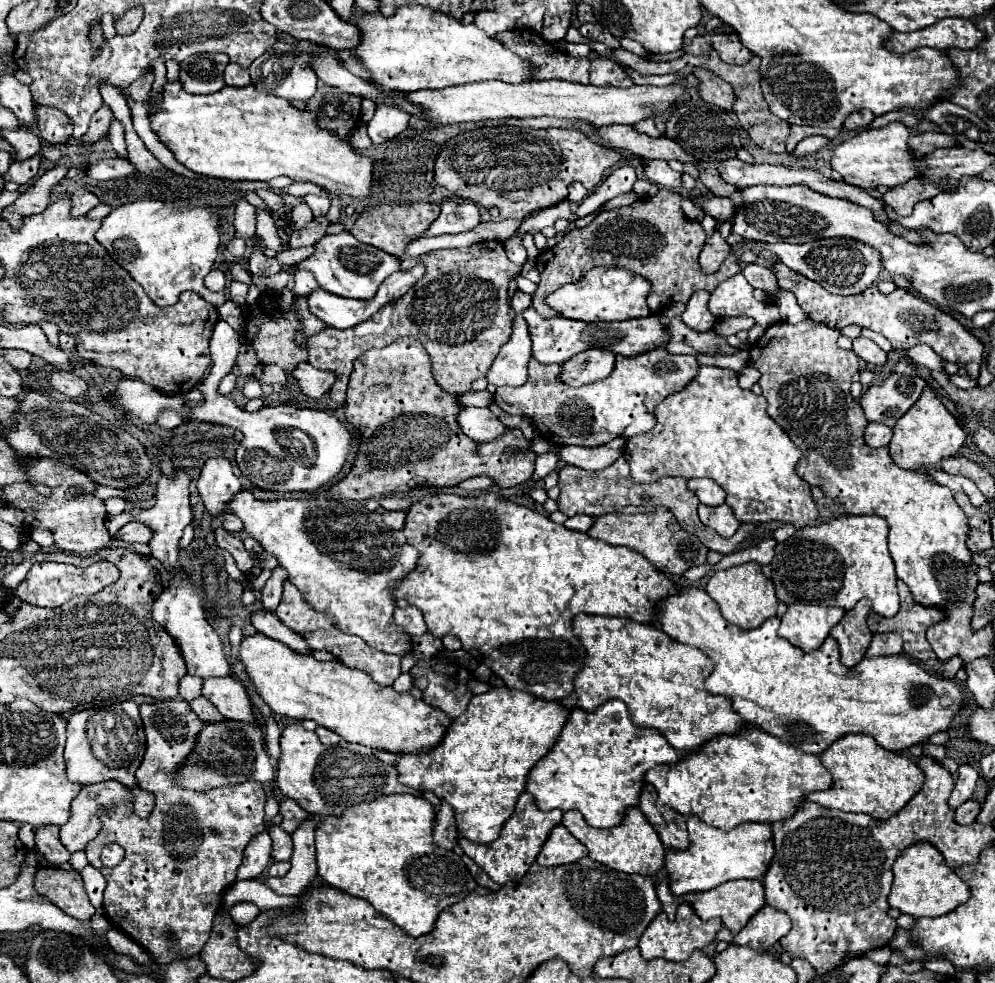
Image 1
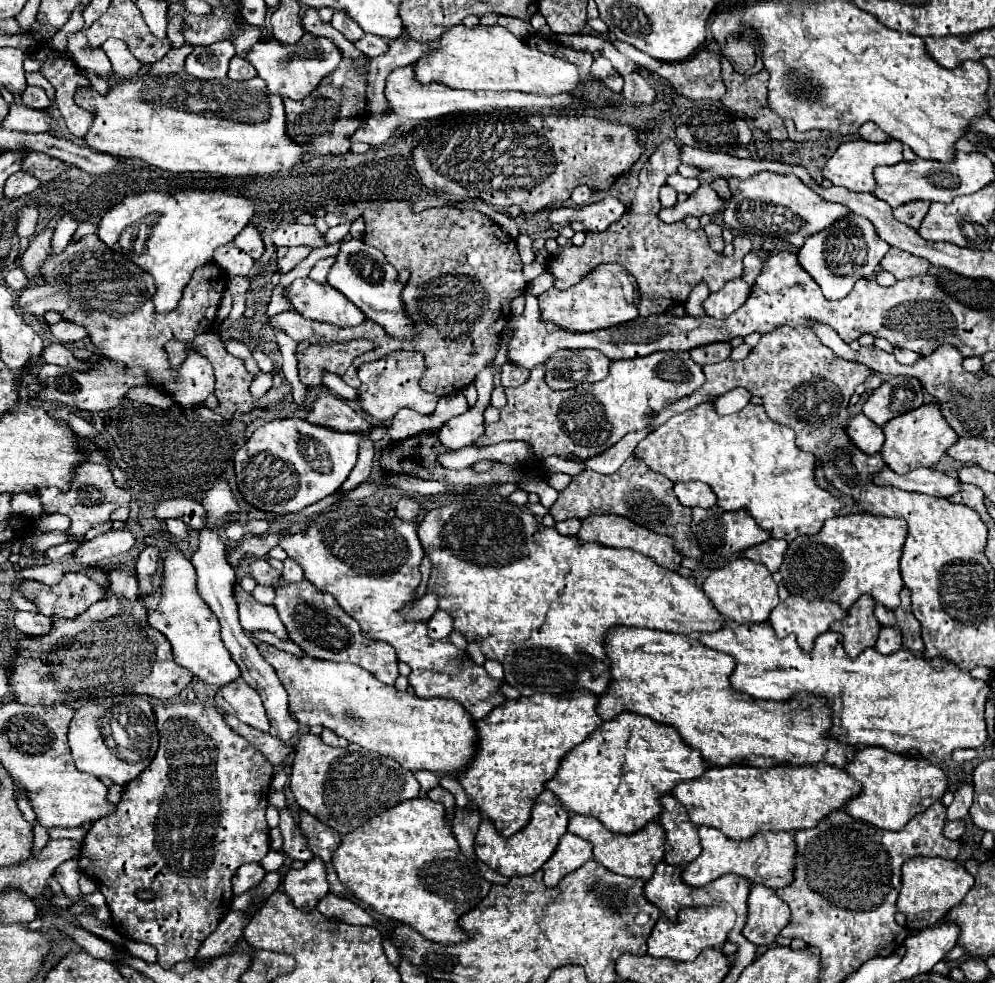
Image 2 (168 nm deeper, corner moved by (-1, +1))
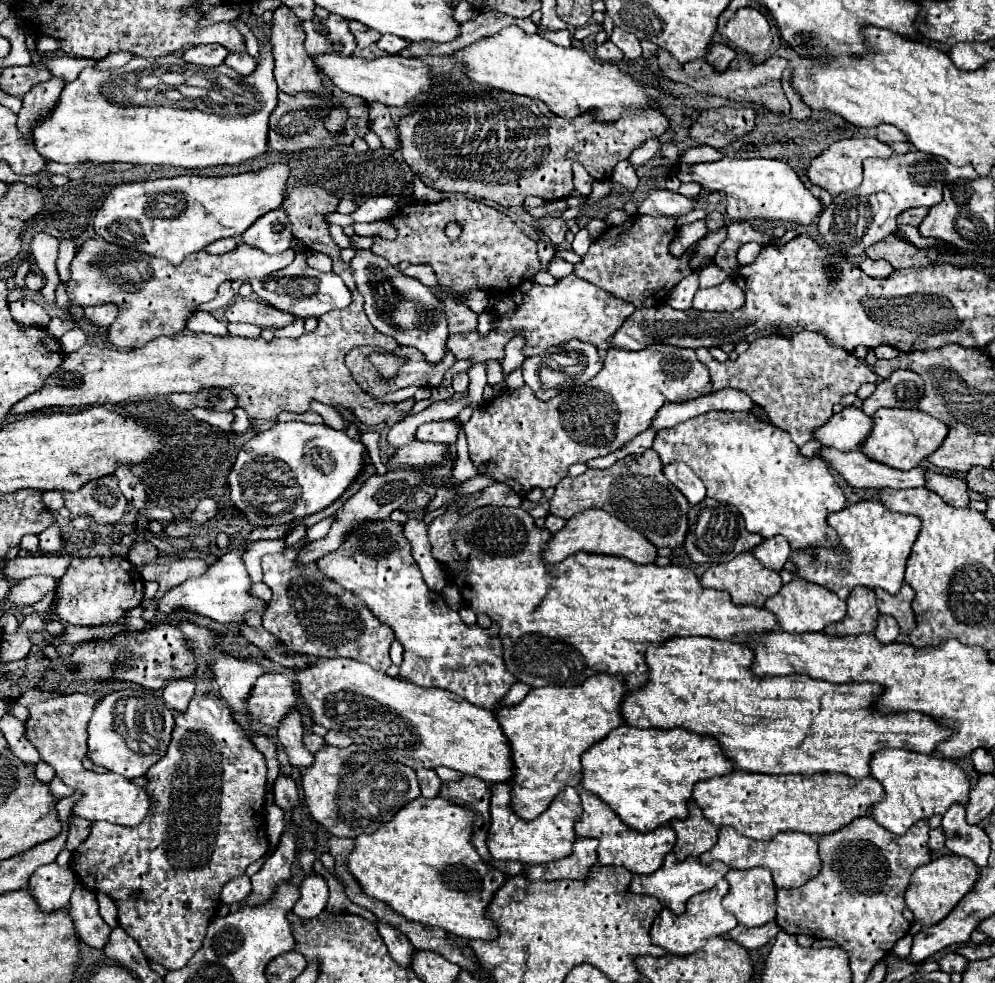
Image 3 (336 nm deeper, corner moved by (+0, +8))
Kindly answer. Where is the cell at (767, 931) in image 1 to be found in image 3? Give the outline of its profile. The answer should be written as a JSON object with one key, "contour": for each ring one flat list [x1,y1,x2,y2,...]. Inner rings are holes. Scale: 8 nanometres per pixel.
{"contour":[[730,870,726,880,730,884,730,892,722,904,740,924,752,928,776,918,776,886,768,870]]}

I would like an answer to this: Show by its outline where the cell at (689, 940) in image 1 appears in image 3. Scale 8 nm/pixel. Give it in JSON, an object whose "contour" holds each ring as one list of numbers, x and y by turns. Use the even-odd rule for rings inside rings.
{"contour":[[720,880,720,884,716,884,712,890,708,892,702,892,702,894,696,894,688,900,688,906,686,906,686,912,684,914,674,914,670,908,664,908,658,918,654,920,652,924,652,930,650,930,650,938,656,946,662,946,664,950,668,950,670,954,694,954,698,952,708,938,712,936,724,936,728,934,738,922,736,918,724,910,722,906,722,898,728,894,728,882,726,880]]}

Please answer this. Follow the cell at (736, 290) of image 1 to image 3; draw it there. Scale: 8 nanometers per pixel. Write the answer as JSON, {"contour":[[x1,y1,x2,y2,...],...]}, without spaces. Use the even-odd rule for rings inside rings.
{"contour":[[726,278,720,286,698,290,694,296,692,308,732,312,732,310,738,310,742,304,744,304,744,292,732,282,732,278]]}

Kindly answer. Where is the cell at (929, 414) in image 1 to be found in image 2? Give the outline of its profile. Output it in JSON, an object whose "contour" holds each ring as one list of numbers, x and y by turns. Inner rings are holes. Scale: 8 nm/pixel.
{"contour":[[923,403,919,409,913,409,905,415,899,415,897,419,891,419,883,427,885,433,885,443,881,449,883,461,887,463,889,469,895,473,909,473,917,467,933,467,945,451,957,443,957,433,949,427,945,417,941,415,941,407,937,403]]}

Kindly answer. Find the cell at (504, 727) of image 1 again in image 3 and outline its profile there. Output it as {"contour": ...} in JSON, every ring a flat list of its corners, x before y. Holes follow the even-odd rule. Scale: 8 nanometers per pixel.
{"contour":[[596,674,580,686,534,688,518,706,498,710,498,722,512,746,512,806,518,816,532,820,540,816,564,788,580,786,580,756,604,740,608,732,624,724,620,704,626,694,628,690,624,688,622,676]]}

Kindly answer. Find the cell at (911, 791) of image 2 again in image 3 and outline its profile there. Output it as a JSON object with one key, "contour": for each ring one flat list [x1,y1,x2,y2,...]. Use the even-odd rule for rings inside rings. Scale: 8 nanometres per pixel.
{"contour":[[880,750,872,758,872,776,886,790,886,798,872,808,872,818,880,826,890,830,892,834,906,834,912,824,916,824,918,820,928,820,934,814,944,816,946,810,952,804,964,804,964,806,968,804,970,782,966,778,964,770,948,758,938,758,938,756,932,756,932,754,930,756,928,754,914,754,914,752,908,752,908,750]]}

